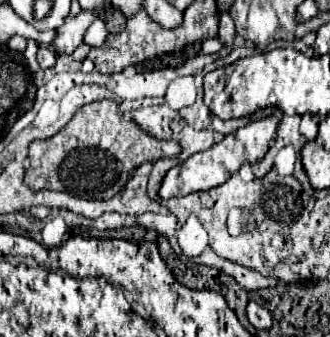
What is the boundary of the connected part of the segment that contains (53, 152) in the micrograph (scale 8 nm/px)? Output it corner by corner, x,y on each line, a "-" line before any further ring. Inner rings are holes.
113,99
95,101
83,105
57,135
29,145
31,165
25,175
25,185
31,191
53,189
81,199
111,199
125,189
131,171
143,161
155,161
161,157
159,149
161,143
137,127
133,119
121,115
-
119,175
125,179
119,179

